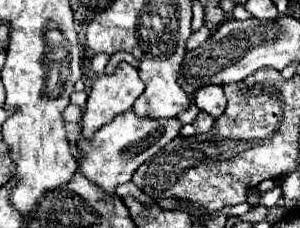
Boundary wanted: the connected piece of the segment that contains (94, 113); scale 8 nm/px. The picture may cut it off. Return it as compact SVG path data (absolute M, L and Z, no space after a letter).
M120 62L114 74L102 74L88 94L88 102L82 116L84 138L92 140L94 132L114 120L126 108L132 108L136 98L144 92L144 82L138 78L138 70L128 62Z

